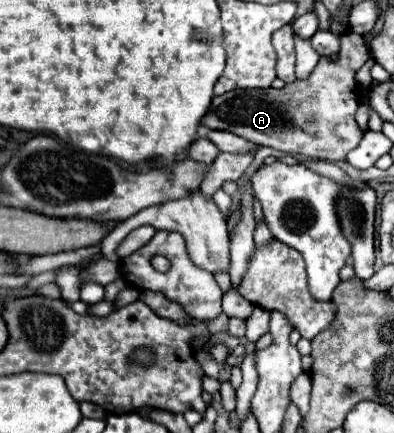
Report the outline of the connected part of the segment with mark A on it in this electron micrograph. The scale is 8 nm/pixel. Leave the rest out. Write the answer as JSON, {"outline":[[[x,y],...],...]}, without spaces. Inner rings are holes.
{"outline":[[[344,31],[340,41],[338,63],[330,63],[328,57],[322,57],[308,79],[288,83],[284,89],[236,89],[218,95],[212,99],[210,111],[202,117],[200,125],[230,131],[282,153],[320,161],[344,161],[346,153],[362,139],[362,131],[354,121],[360,103],[360,87],[354,81],[354,75],[370,55],[362,35]]]}

